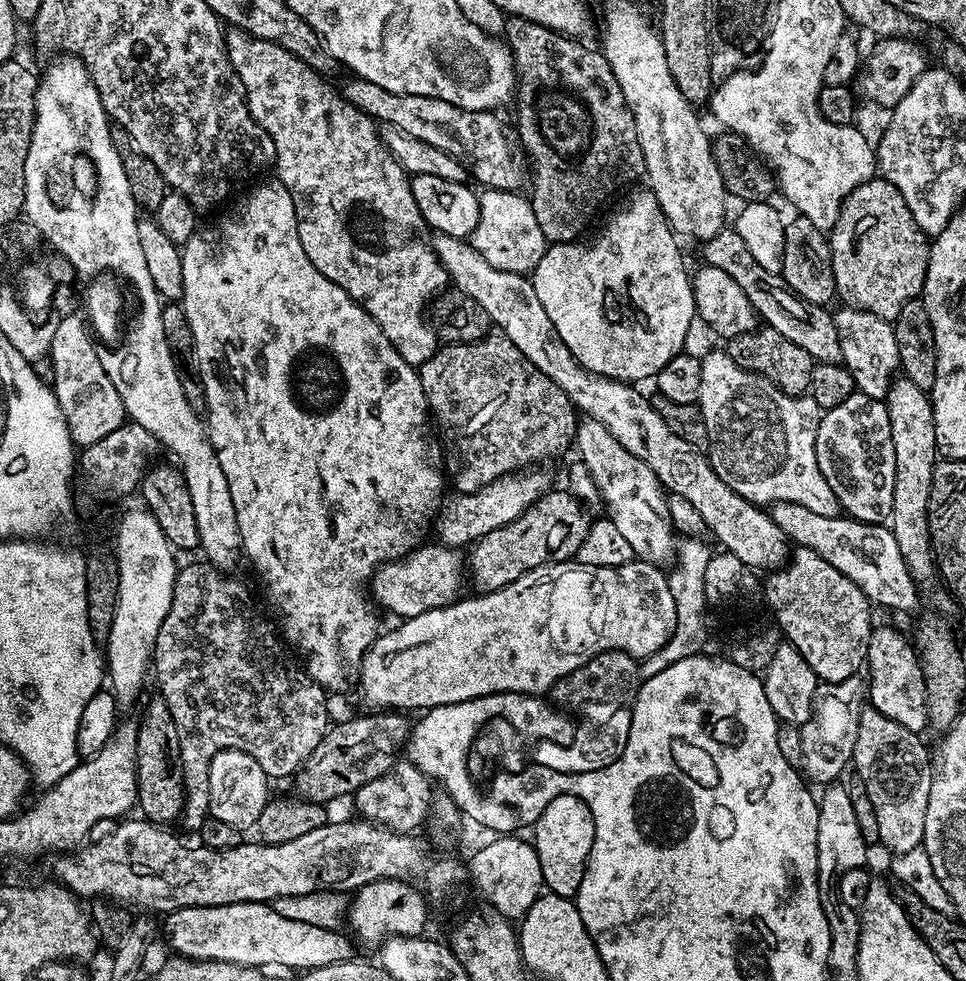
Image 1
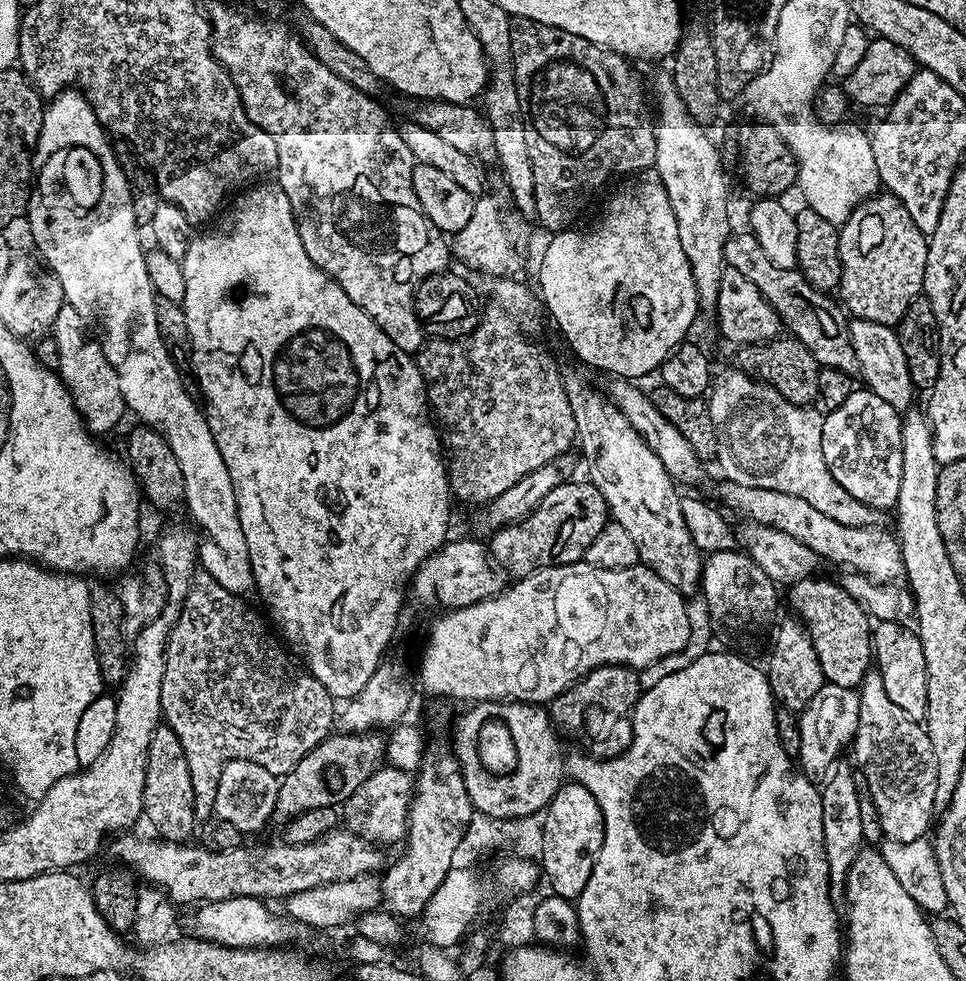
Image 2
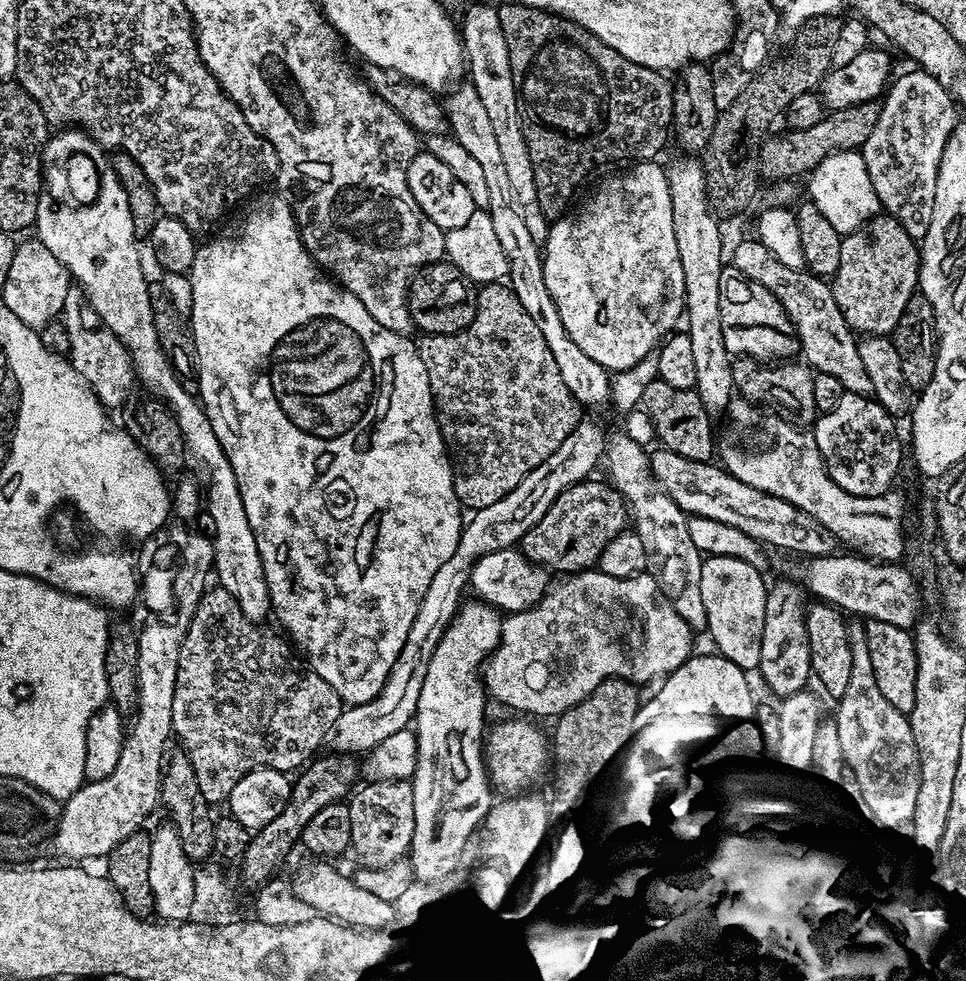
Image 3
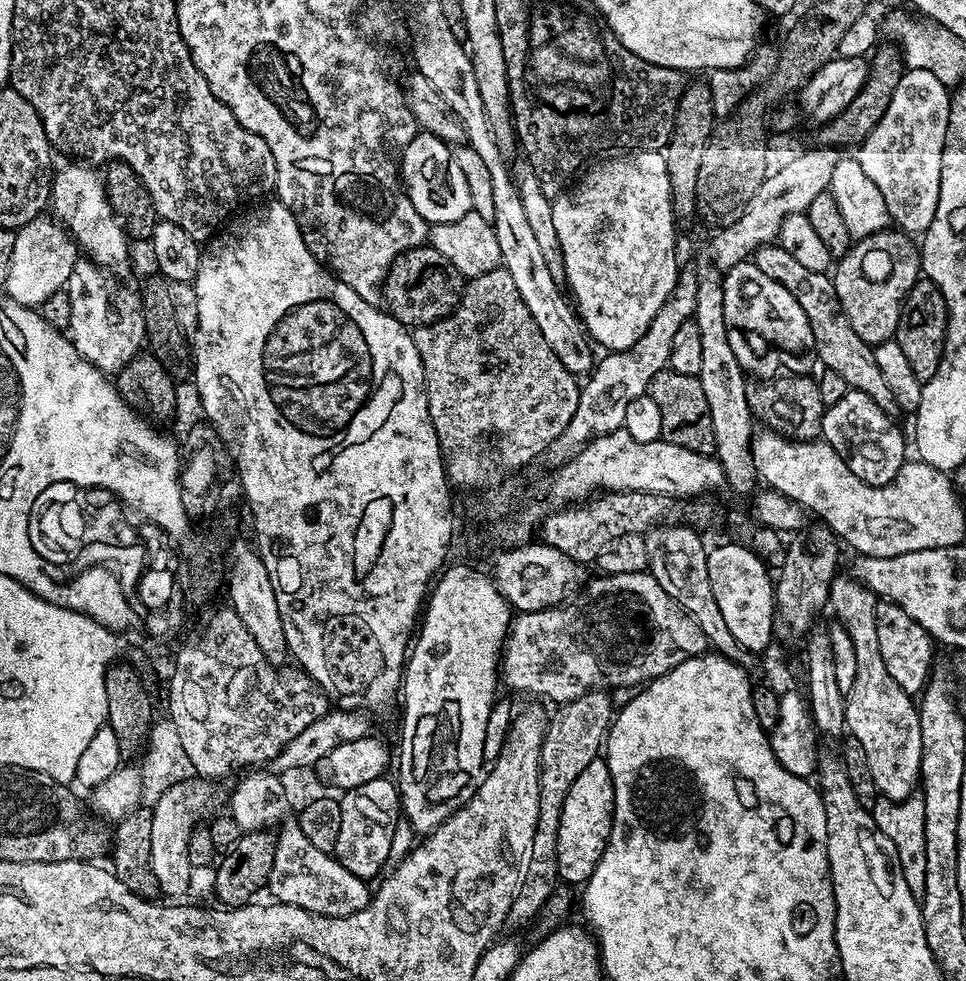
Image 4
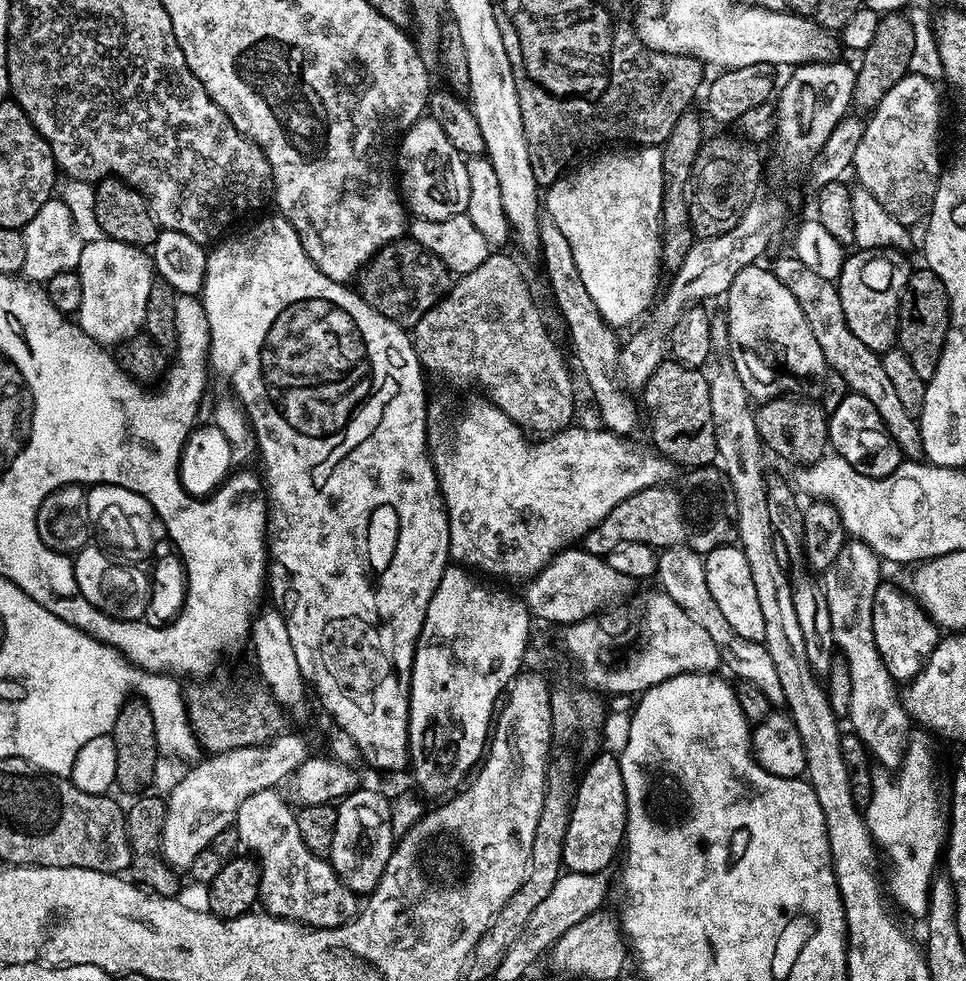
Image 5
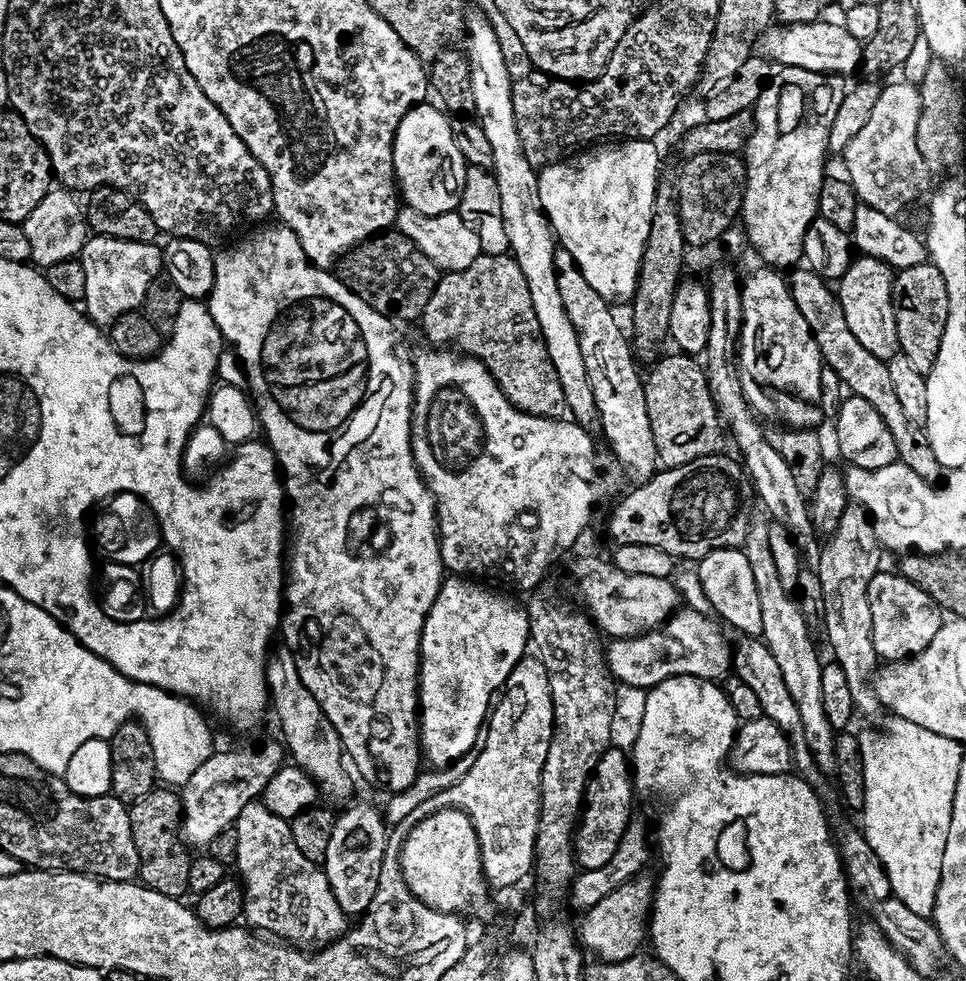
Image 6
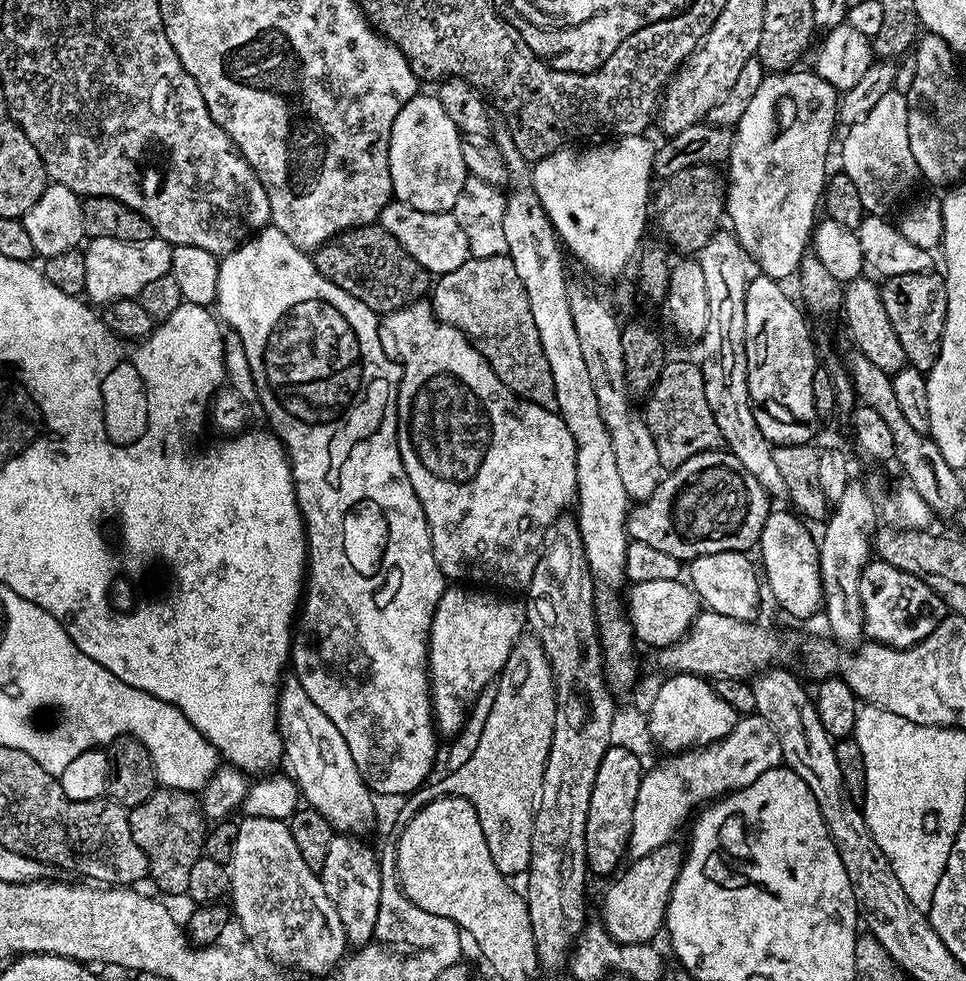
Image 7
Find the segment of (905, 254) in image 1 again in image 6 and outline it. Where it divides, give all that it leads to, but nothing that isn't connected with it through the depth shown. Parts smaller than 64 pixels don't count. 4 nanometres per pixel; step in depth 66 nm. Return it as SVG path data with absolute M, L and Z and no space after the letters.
M857 255L838 281L838 295L842 314L846 314L846 326L850 326L854 338L870 350L874 358L885 362L893 360L900 352L898 326L894 322L892 305L892 278L894 272L873 256Z

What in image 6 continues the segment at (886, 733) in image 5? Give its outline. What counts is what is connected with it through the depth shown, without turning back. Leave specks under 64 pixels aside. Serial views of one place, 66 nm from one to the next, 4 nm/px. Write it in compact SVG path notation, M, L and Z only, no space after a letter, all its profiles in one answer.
M850 502L842 514L842 522L838 522L838 530L834 530L831 536L827 537L821 547L820 558L814 565L824 599L822 629L824 628L828 635L828 644L836 655L835 663L846 674L851 697L862 716L874 716L882 710L875 685L871 682L878 657L872 641L868 597L870 578L874 578L882 568L880 552L882 553L882 545L874 534L868 512L861 504Z

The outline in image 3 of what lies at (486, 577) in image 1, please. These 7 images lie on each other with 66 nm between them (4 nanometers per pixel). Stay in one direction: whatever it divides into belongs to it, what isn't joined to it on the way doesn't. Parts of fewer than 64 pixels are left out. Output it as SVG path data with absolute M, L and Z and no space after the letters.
M584 479L565 489L544 513L535 518L532 528L520 537L519 551L523 552L532 563L541 565L548 570L557 568L558 571L564 572L560 574L572 574L577 570L587 569L589 566L595 565L600 547L610 538L614 538L614 534L625 531L630 520L630 509L624 503L624 497L611 484L607 482L599 484L594 479Z

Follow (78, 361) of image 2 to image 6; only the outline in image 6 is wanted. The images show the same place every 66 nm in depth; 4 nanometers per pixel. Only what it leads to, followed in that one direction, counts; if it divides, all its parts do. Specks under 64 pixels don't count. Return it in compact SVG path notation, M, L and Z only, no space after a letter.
M92 234L85 240L84 249L80 252L78 259L82 271L86 274L82 308L88 319L99 326L111 326L122 314L137 311L143 305L146 290L162 272L162 252L155 243L126 242L122 238Z

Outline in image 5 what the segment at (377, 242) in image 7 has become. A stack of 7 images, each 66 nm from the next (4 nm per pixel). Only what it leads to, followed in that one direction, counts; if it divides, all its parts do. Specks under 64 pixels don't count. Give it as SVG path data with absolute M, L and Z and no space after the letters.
M401 238L382 246L364 265L358 276L358 291L367 304L374 310L378 310L378 314L395 320L401 326L413 326L447 294L453 281L453 273L448 271L448 267L437 256L430 254L430 250L426 250L417 240Z

